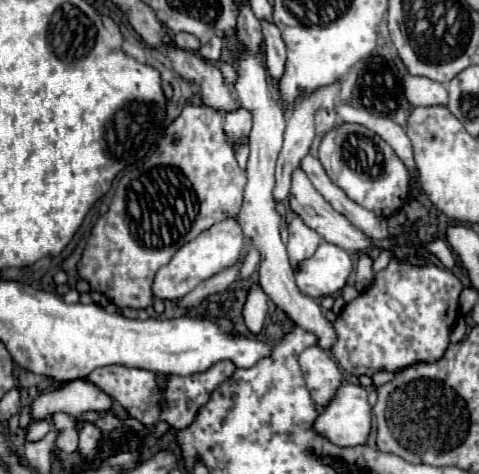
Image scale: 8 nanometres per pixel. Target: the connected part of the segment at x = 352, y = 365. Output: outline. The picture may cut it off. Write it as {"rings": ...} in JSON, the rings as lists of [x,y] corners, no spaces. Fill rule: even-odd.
{"rings":[[[390,260],[390,264],[376,274],[376,282],[372,282],[364,294],[358,294],[352,302],[348,302],[340,312],[334,322],[336,344],[330,348],[332,356],[340,368],[354,376],[372,376],[380,370],[392,372],[414,362],[436,362],[448,348],[448,336],[458,316],[458,296],[462,288],[462,282],[452,272],[438,268],[436,264],[412,266]]]}

